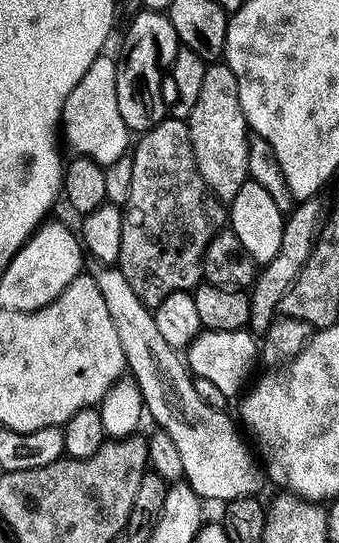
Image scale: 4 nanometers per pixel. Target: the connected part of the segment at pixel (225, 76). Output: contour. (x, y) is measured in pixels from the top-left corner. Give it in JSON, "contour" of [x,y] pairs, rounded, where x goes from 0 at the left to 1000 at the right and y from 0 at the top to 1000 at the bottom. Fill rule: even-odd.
{"contour":[[[634,110],[611,120],[602,157],[590,162],[578,199],[566,199],[555,223],[566,280],[578,287],[590,324],[602,324],[602,339],[614,339],[619,352],[652,365],[658,374],[673,376],[737,324],[732,265],[743,241],[726,228],[720,199],[708,199],[708,162],[696,155],[696,140],[684,125],[667,122],[664,112]]]}

